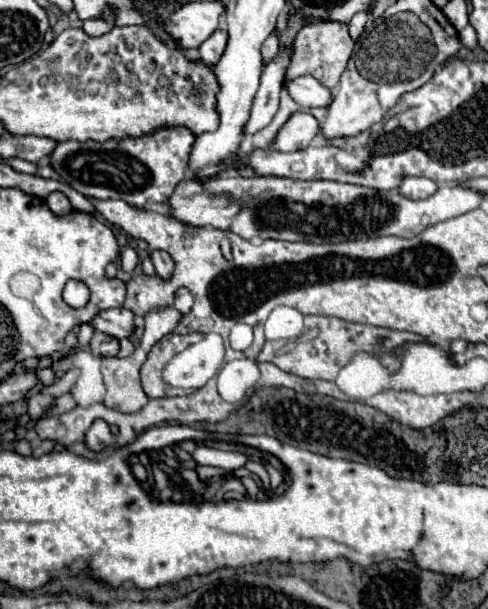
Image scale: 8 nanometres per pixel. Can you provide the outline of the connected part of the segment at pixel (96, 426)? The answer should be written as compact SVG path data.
M95 420L93 426L89 428L87 436L85 436L87 448L93 450L93 452L101 452L107 446L111 446L111 442L113 442L113 434L111 434L107 422L105 420Z

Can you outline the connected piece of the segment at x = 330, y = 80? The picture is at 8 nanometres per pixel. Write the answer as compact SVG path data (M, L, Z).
M313 20L313 22L305 24L293 40L293 54L291 54L285 78L293 80L297 76L309 74L315 80L319 80L325 88L329 88L333 97L339 78L341 78L341 74L347 66L347 60L353 54L353 48L355 48L355 42L349 36L349 26L347 24L333 22L333 20Z

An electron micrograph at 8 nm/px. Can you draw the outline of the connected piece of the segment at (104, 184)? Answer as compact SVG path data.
M161 128L161 130L157 130L155 134L141 136L141 138L123 138L123 140L119 140L119 142L117 142L117 140L107 140L107 142L99 144L99 142L67 140L67 142L59 142L59 144L57 144L57 148L55 148L53 154L51 154L51 164L53 164L53 168L67 180L67 184L69 184L71 188L75 188L77 192L81 192L81 194L85 194L85 196L91 196L91 198L123 198L125 202L131 202L131 204L137 204L137 206L145 206L145 204L151 204L151 202L161 204L161 202L165 202L165 200L173 194L177 182L185 178L185 168L189 166L189 146L193 146L193 138L195 138L195 136L193 136L187 128Z

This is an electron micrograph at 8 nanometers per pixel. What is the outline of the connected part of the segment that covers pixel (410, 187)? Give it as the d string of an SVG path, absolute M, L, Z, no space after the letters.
M405 178L399 186L399 194L413 200L429 198L431 194L435 194L435 190L437 190L437 184L429 178Z

